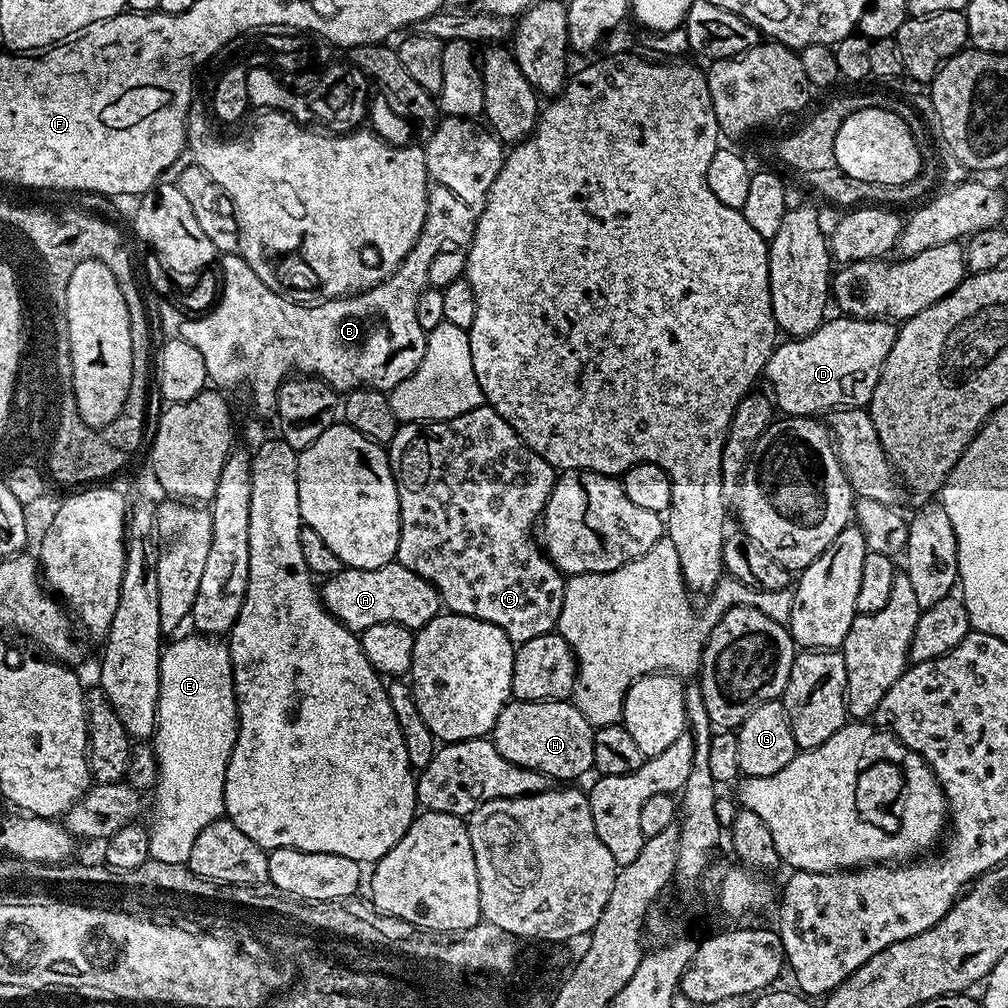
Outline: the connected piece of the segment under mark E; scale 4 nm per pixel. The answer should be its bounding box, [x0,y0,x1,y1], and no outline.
[148,634,238,864]

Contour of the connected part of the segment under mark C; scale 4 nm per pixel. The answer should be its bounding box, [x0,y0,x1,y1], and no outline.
[386,406,566,646]

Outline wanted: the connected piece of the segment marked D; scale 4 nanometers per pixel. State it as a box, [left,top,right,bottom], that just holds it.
[762,314,897,417]

